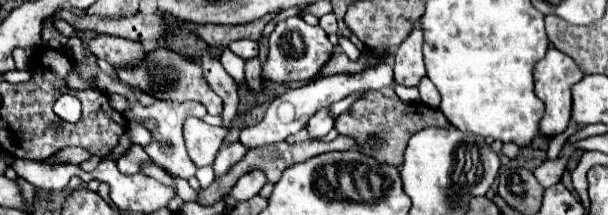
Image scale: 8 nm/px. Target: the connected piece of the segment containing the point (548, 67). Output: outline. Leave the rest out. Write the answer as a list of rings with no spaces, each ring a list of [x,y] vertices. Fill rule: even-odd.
[[[549,48],[545,58],[535,64],[535,74],[533,74],[533,86],[535,94],[539,100],[545,104],[545,114],[543,120],[539,122],[539,134],[545,138],[553,138],[561,132],[565,132],[569,120],[571,120],[571,86],[577,84],[585,74],[579,70],[579,66],[573,62],[573,58],[561,54],[555,48]]]

